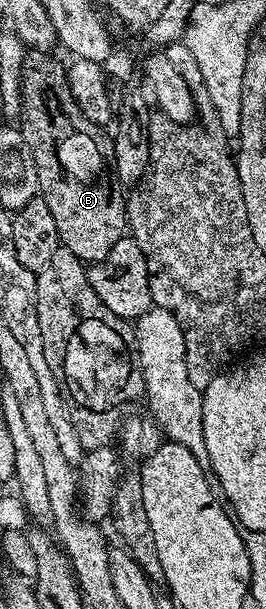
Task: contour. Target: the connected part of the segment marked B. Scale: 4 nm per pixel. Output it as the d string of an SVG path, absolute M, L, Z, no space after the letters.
M29 49L24 55L22 80L20 81L20 117L18 129L34 156L38 168L39 197L50 208L54 224L58 224L60 245L66 247L78 260L85 264L101 262L110 256L110 248L126 236L129 229L125 210L126 190L116 179L113 139L101 127L94 125L80 111L68 83L65 63L55 62L51 53Z

